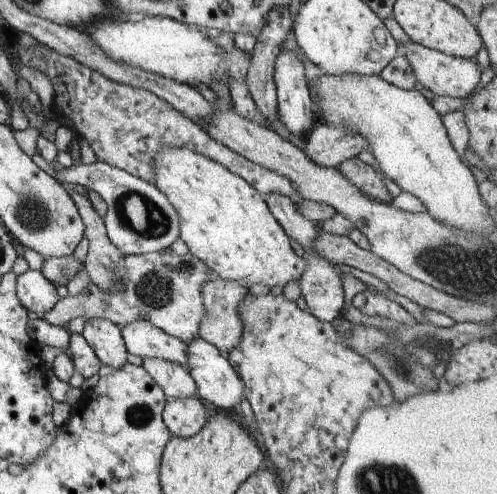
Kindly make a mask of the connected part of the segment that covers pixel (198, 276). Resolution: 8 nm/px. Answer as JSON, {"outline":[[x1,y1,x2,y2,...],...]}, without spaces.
{"outline":[[171,249,145,255,125,255,122,270,116,276,122,280,122,290,112,290,110,294,100,290,94,282,76,296,60,298,45,312,43,318,48,324,64,326,74,318,82,317,86,321,102,319,114,324,128,324,133,321,148,321,182,342,192,342,200,338,200,322,206,314,202,300,202,286,210,281,208,268,201,260,188,253,177,256]]}

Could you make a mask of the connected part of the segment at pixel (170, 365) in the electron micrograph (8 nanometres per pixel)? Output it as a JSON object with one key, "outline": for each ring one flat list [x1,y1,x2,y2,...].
{"outline":[[152,357,143,359,143,367,168,399,192,398,196,394,197,386,194,379,180,364]]}

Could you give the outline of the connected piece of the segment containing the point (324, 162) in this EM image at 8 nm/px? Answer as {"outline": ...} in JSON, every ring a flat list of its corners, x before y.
{"outline":[[318,123,306,138,304,154,318,166,337,168,343,160,356,157,362,149,368,149,368,140,360,134,348,128]]}

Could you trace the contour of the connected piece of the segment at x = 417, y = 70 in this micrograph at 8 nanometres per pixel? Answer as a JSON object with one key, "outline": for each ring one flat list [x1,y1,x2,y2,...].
{"outline":[[411,39,398,46,398,54,404,56,408,64,412,66,416,82,419,82,424,89,430,90,436,96,468,99,473,89,480,82,481,70,475,58,456,58,455,56,442,54,442,52,429,49]]}

